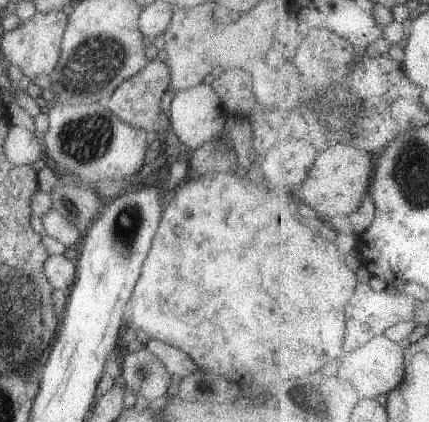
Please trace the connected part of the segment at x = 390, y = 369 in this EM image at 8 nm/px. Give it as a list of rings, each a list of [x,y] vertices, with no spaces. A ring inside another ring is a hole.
[[[376,335],[365,346],[345,354],[337,368],[338,374],[352,385],[360,400],[390,396],[405,383],[407,377],[405,349],[387,335]]]

